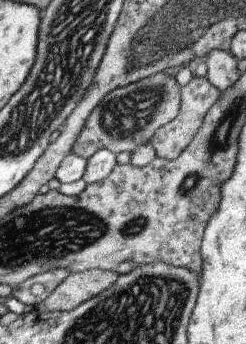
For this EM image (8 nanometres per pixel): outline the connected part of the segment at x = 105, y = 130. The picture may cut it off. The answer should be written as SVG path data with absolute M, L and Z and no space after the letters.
M162 71L109 91L91 109L72 142L71 151L84 159L100 148L109 149L114 155L121 151L131 154L138 146L148 143L156 129L176 117L179 88L174 78Z

